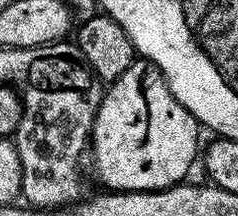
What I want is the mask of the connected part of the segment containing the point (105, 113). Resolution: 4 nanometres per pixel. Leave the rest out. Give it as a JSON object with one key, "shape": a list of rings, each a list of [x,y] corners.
{"shape":[[[135,59],[119,79],[115,79],[102,92],[99,111],[95,115],[93,136],[91,138],[91,157],[93,153],[93,169],[102,181],[104,188],[109,191],[124,191],[138,193],[139,191],[156,191],[169,189],[173,185],[182,184],[193,165],[193,160],[198,160],[199,145],[197,149],[197,129],[199,123],[171,95],[171,87],[167,87],[167,79],[155,67],[155,63],[144,59]]]}

